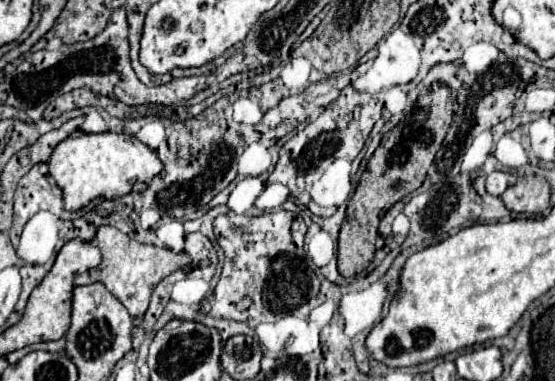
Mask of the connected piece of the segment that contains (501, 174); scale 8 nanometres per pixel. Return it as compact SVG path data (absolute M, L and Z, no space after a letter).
M495 171L495 173L487 175L485 187L487 187L487 191L489 191L491 195L501 195L501 193L503 193L507 187L511 187L515 181L517 181L517 177L515 177L513 173L509 173L509 171Z

